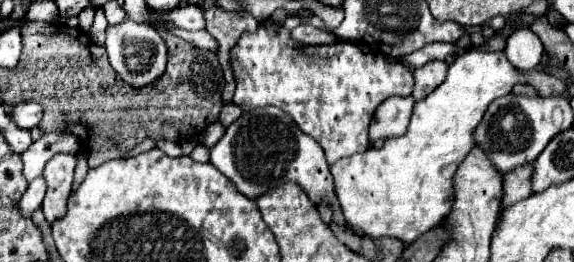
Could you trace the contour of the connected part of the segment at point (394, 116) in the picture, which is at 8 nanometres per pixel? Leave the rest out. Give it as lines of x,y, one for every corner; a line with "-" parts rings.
389,98
385,104
379,106
379,110
373,114
369,124
369,140
375,142
377,138
393,138
403,136
407,132
411,114
413,114
415,100
409,98

